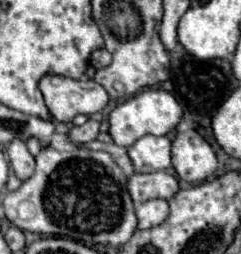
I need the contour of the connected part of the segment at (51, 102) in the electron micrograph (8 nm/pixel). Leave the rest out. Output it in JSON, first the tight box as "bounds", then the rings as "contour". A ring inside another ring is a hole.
{"bounds":[39,74,109,122],"contour":[[[47,74],[39,80],[45,106],[57,122],[71,122],[77,114],[101,112],[109,96],[95,80],[73,80],[67,76]]]}

